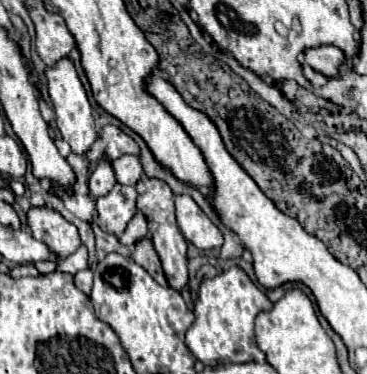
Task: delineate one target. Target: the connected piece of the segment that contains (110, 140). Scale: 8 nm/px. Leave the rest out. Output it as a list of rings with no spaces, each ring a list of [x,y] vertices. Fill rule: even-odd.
[[[106,125],[102,129],[100,139],[106,145],[106,155],[108,155],[110,161],[120,159],[122,155],[128,155],[128,153],[130,155],[138,155],[138,151],[140,151],[138,143],[130,135],[126,135],[122,129],[114,127],[114,125]]]

